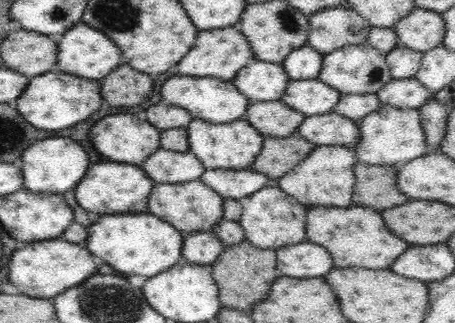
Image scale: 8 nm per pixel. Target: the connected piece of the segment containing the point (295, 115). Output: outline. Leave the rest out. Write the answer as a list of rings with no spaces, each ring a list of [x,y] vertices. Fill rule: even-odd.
[[[280,99],[251,102],[245,118],[263,136],[276,138],[295,135],[306,115],[285,105]]]

